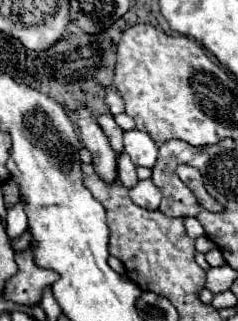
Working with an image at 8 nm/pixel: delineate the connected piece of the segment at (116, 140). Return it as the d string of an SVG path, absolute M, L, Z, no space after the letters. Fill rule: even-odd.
M111 113L99 115L99 117L97 117L97 123L103 127L105 135L109 137L109 143L111 143L111 147L115 149L115 153L121 153L121 151L123 151L123 129L115 123L113 115L111 115Z

